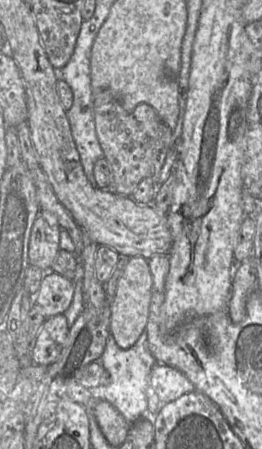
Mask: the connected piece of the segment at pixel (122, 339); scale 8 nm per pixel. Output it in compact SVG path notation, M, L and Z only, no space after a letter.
M141 255L130 257L117 282L115 295L109 299L111 312L109 330L121 349L128 349L134 345L146 329L152 286L153 279L148 260Z

